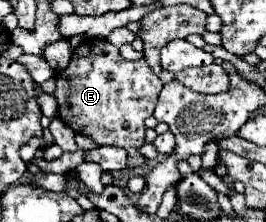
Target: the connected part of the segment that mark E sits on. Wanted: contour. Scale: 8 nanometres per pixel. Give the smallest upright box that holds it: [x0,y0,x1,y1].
[54,38,162,170]

